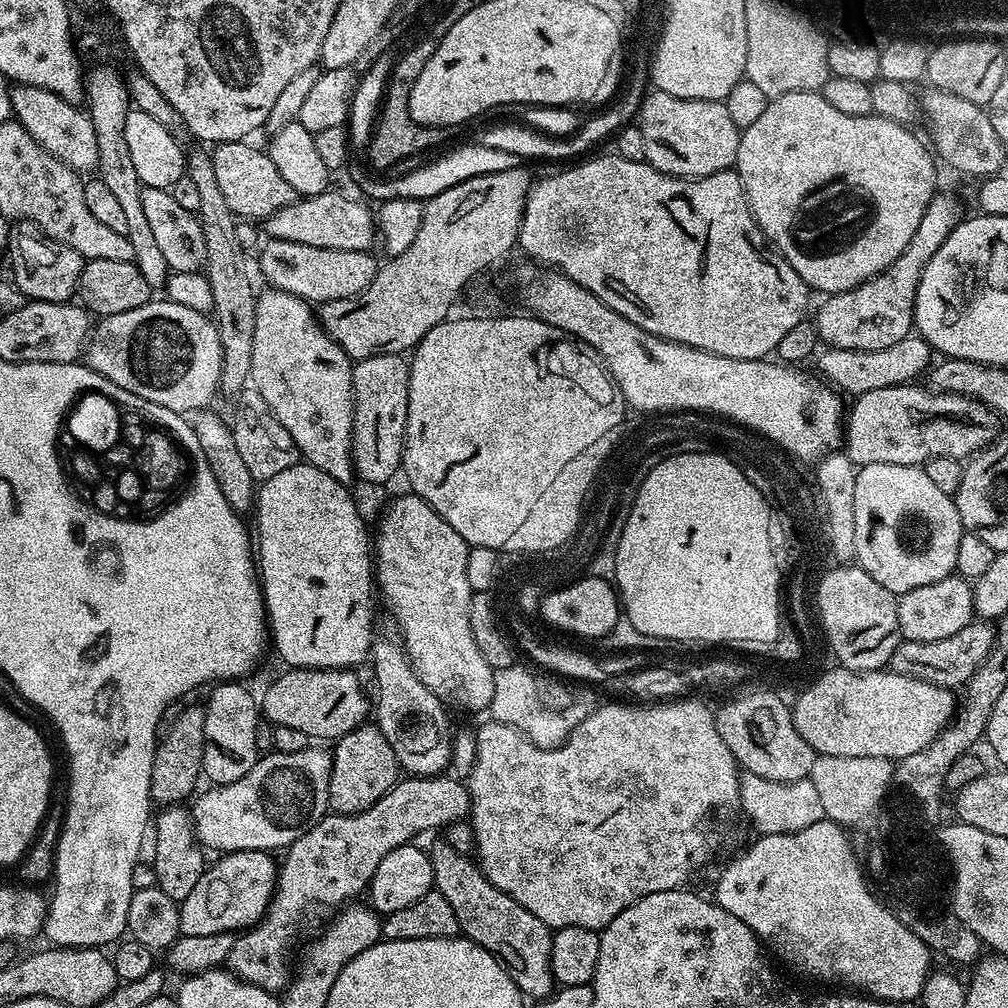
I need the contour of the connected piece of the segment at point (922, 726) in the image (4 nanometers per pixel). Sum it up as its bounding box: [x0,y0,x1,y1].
[796,670,958,762]

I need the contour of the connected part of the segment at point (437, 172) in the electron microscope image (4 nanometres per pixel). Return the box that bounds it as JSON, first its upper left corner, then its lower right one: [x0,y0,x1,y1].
[360,142,521,202]

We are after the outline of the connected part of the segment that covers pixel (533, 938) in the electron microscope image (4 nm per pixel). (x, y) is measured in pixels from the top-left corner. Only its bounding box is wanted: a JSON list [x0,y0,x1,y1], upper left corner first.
[428,838,556,1002]

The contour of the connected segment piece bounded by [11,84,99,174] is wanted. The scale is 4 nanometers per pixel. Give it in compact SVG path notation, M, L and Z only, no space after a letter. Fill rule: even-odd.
M25 84L13 87L12 114L24 129L41 144L54 158L63 164L69 164L81 174L95 169L99 165L98 138L94 132L94 122L83 107L72 104L66 98L50 90Z

